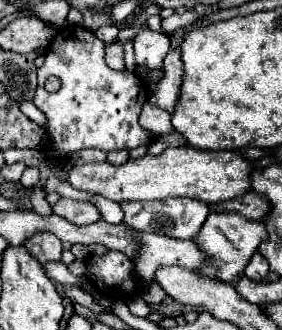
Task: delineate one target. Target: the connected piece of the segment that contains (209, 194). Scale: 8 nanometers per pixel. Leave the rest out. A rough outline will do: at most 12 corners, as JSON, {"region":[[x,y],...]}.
{"region":[[165,148],[123,164],[73,166],[68,182],[107,200],[193,198],[249,190],[235,150]]}

